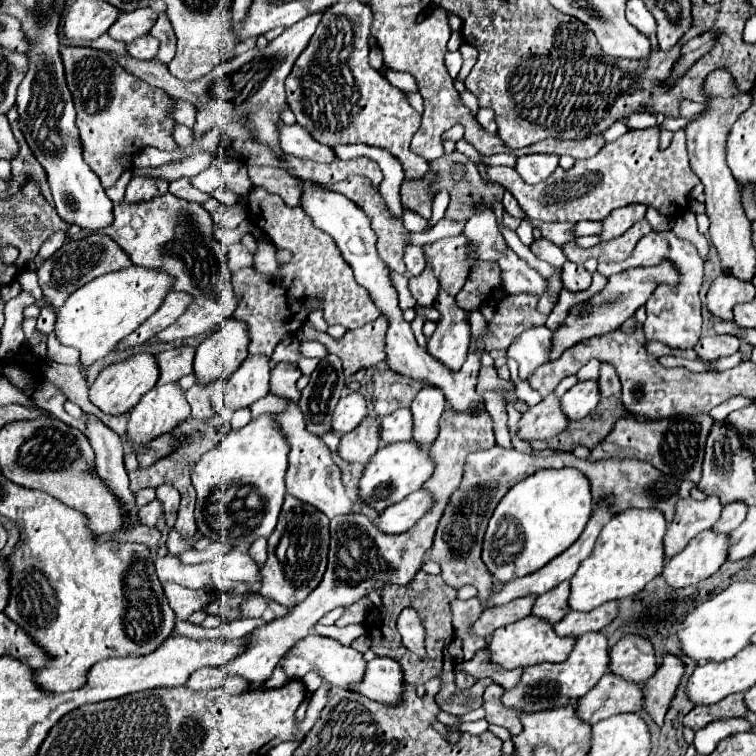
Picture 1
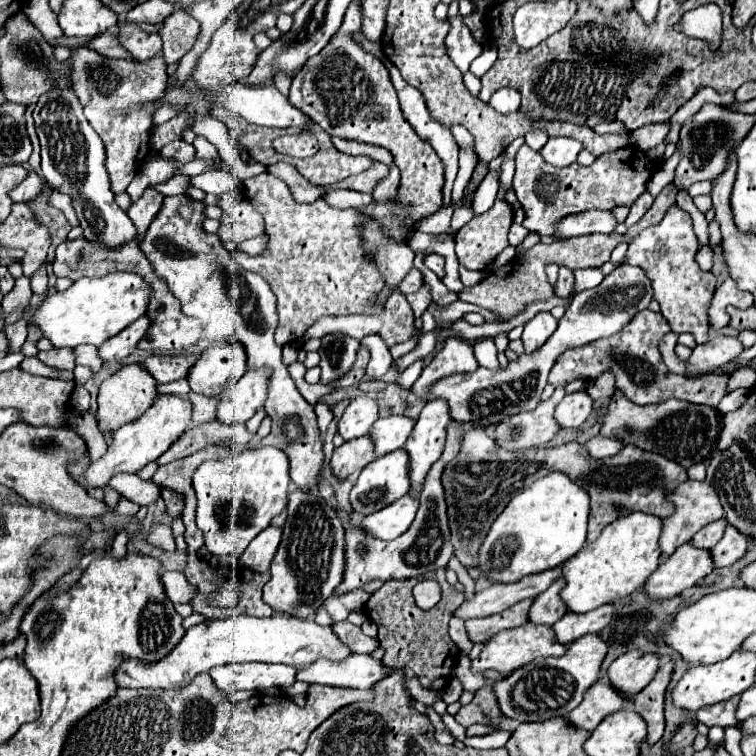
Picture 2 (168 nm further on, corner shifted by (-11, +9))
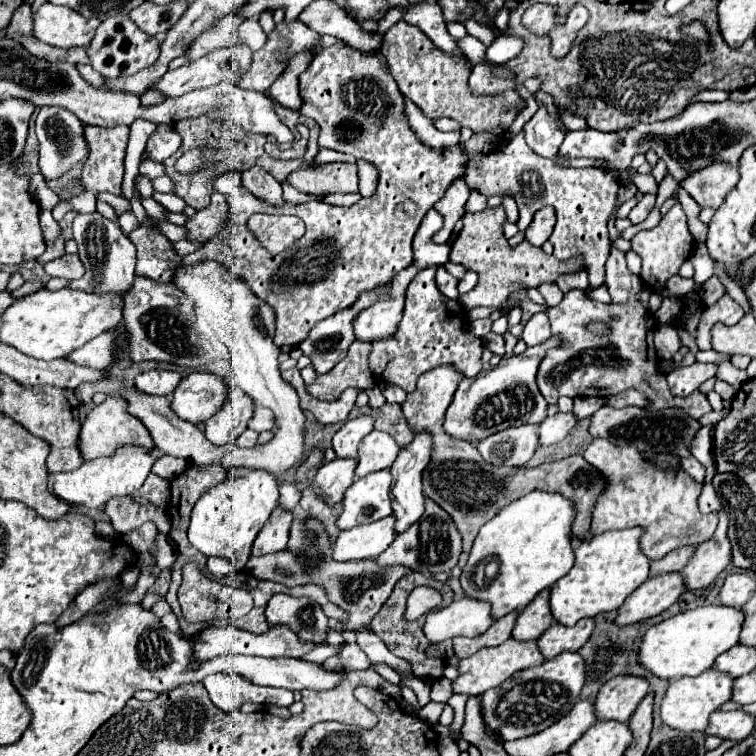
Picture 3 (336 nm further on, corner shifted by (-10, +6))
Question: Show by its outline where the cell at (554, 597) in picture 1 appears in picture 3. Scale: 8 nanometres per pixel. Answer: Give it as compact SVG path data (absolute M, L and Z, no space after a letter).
M550 590L540 592L520 614L516 620L516 626L512 630L512 638L520 640L520 642L530 642L530 640L538 640L542 636L542 632L554 622L552 612L550 612L550 604L548 604L548 596Z

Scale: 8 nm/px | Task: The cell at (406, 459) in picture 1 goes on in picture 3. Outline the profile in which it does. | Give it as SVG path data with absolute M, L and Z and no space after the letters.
M388 470L374 472L372 476L354 480L354 484L344 494L344 510L336 520L336 526L340 530L350 530L354 526L376 522L390 516L390 482L392 476Z

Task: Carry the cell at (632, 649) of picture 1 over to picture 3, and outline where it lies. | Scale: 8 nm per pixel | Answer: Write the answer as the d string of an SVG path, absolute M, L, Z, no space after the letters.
M616 676L608 680L594 702L598 720L628 722L642 698L648 694L648 682L636 676Z

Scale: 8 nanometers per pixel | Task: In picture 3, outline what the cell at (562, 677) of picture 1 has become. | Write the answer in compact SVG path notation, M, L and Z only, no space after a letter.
M562 652L554 660L516 672L514 676L510 676L510 680L502 682L502 686L482 694L480 702L484 722L488 724L488 728L494 728L494 734L500 742L538 734L572 710L584 686L584 680L586 668L582 656L578 652Z

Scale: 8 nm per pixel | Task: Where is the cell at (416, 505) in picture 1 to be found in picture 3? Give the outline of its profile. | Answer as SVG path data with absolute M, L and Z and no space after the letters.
M386 516L378 522L340 532L334 542L334 556L332 558L336 562L376 558L392 544L394 538L396 538L394 516Z

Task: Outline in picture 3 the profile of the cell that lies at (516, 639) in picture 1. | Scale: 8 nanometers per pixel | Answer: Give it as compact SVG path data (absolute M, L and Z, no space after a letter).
M514 638L506 640L506 644L494 646L494 648L482 648L474 656L468 656L458 662L458 678L452 682L454 694L466 694L466 696L480 696L482 692L500 686L506 678L510 678L514 672L532 668L542 664L542 654L538 652L536 642L518 642Z

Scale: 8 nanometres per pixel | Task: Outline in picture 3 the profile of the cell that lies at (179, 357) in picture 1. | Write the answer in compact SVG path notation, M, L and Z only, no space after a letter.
M150 370L140 376L136 376L136 388L144 394L152 396L168 396L174 392L174 388L180 382L178 372L168 372L168 370Z

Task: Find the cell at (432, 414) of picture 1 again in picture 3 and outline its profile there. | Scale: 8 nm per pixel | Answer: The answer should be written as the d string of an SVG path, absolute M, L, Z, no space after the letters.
M420 432L420 434L414 436L410 446L400 450L396 462L390 468L390 474L392 474L392 514L396 518L394 530L398 534L404 532L406 528L410 528L410 524L414 524L416 520L420 520L420 516L424 512L422 472L424 472L426 464L430 462L430 452L432 452L432 438L430 438L428 432Z

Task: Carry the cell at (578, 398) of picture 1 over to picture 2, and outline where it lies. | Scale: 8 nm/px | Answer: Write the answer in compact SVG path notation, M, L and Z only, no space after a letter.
M575 391L565 395L565 399L555 409L555 419L561 427L579 427L591 413L593 399L587 391Z

